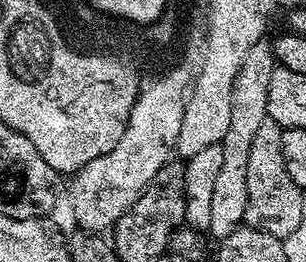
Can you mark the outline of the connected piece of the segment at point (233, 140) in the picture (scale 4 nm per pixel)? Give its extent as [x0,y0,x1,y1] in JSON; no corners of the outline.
[208,40,275,239]

